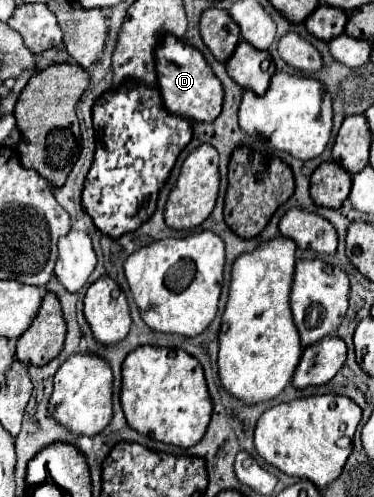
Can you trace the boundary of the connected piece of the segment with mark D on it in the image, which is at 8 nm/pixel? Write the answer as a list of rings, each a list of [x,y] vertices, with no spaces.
[[[165,39],[155,51],[155,69],[163,105],[171,115],[191,119],[195,123],[213,123],[219,117],[223,105],[223,87],[199,51],[179,43],[179,39]]]

